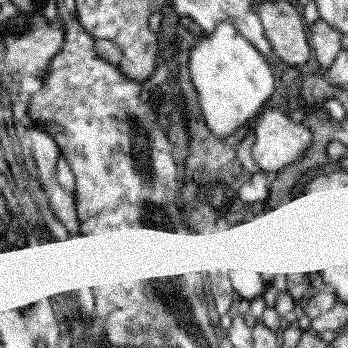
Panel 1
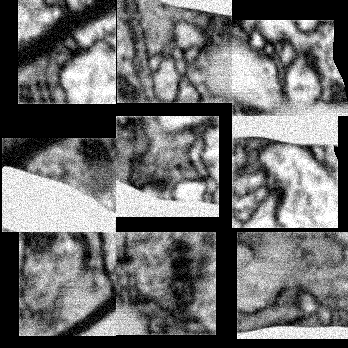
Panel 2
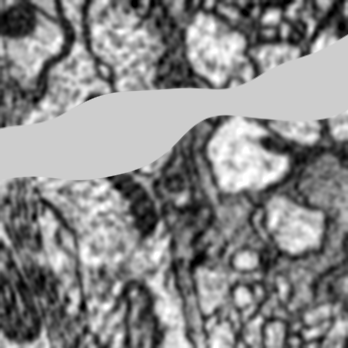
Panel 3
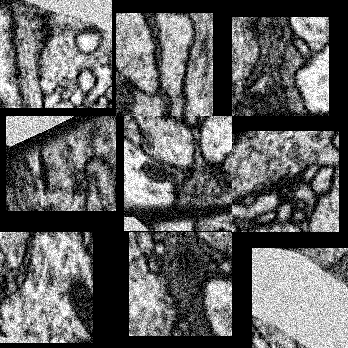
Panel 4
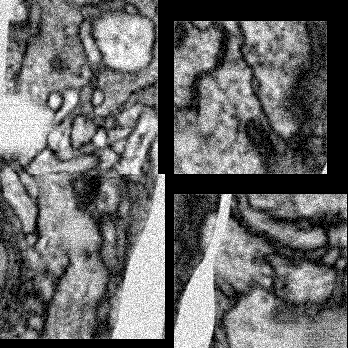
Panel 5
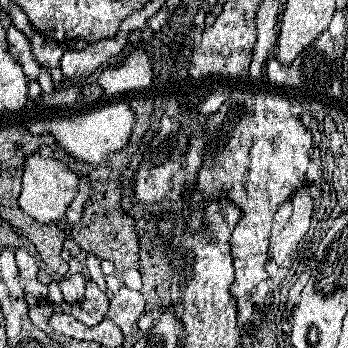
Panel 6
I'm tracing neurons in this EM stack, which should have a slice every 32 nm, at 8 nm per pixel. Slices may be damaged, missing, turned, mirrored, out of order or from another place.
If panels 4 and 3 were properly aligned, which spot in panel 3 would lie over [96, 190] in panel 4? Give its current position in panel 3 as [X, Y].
[134, 305]

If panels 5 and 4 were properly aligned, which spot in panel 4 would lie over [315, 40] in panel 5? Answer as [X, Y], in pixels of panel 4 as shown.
[176, 294]

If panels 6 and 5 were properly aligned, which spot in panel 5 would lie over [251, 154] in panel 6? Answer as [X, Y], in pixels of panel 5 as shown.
[242, 167]

